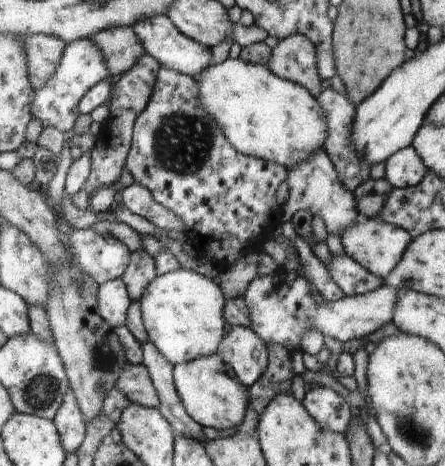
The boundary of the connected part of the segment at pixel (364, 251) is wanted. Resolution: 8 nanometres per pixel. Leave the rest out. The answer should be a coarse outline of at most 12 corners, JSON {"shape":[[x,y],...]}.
{"shape":[[379,217],[340,233],[346,254],[383,279],[413,238]]}

